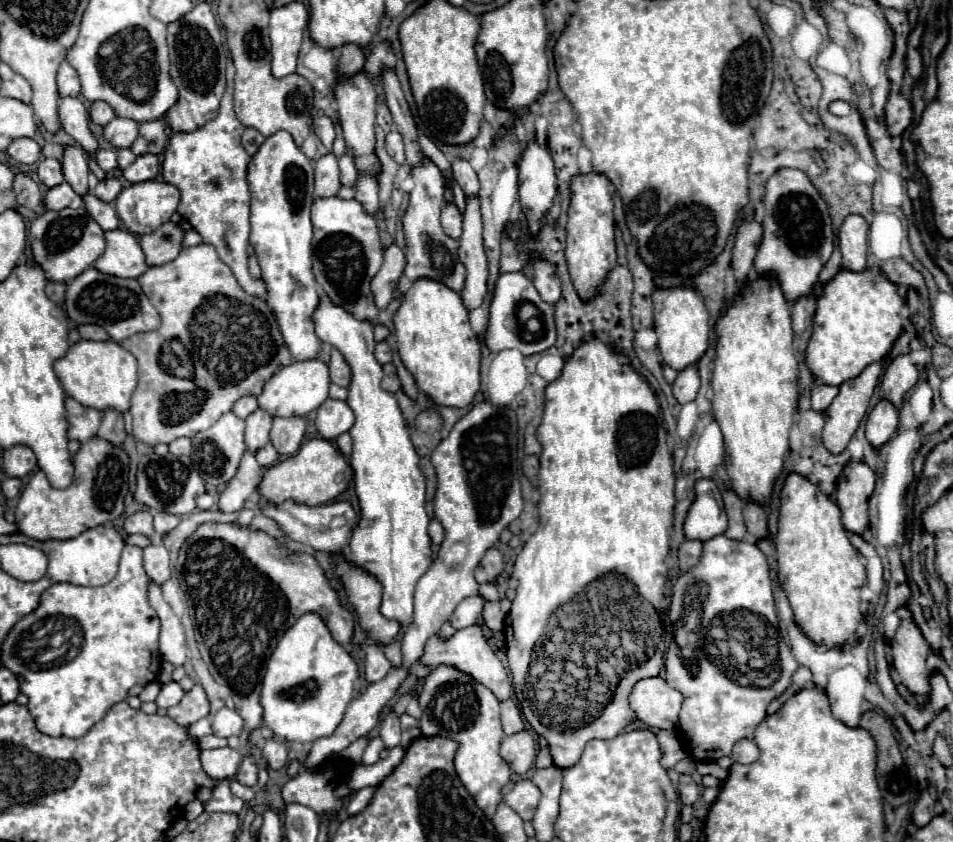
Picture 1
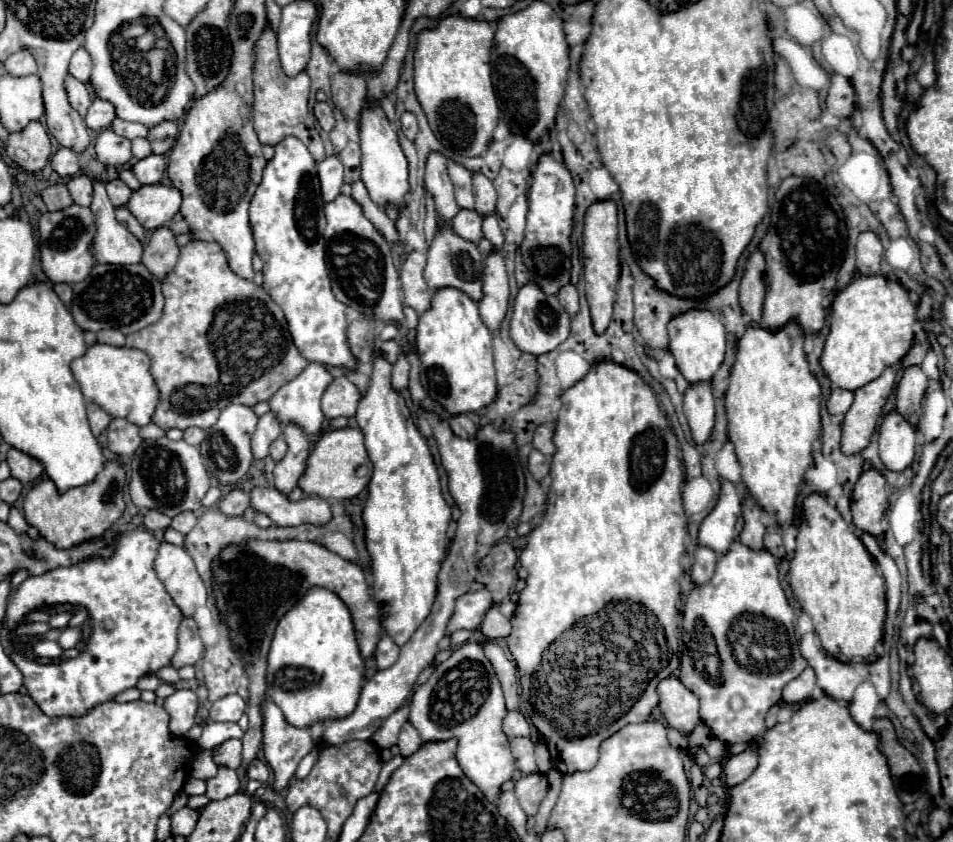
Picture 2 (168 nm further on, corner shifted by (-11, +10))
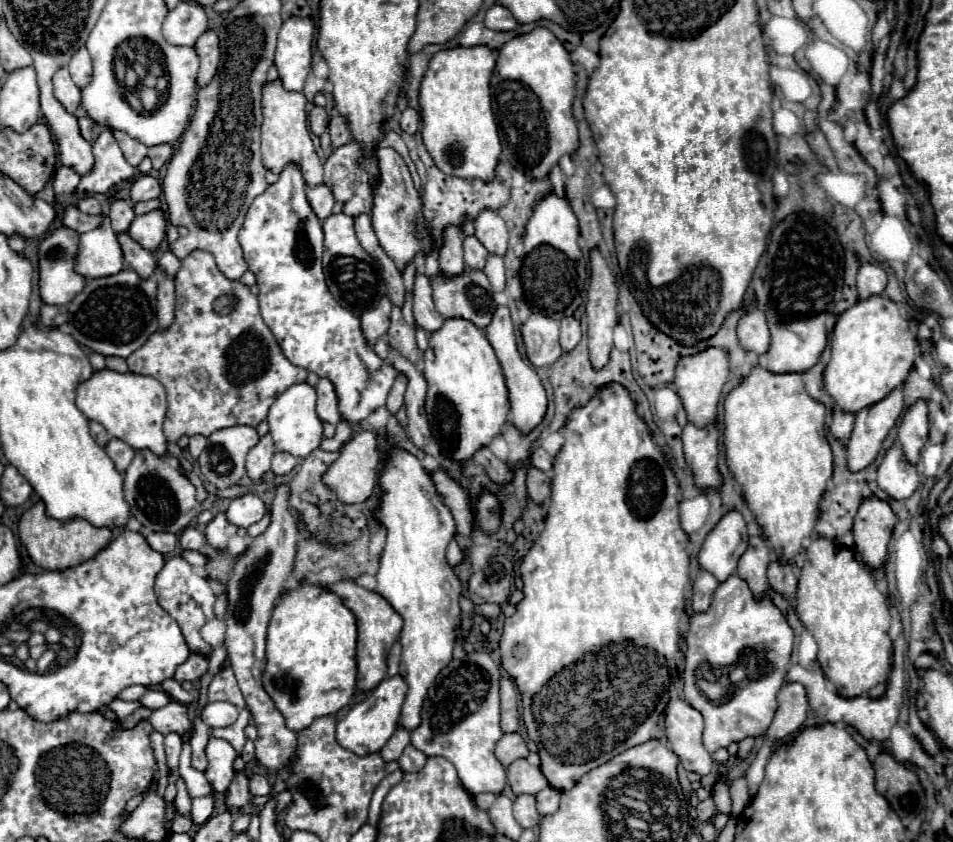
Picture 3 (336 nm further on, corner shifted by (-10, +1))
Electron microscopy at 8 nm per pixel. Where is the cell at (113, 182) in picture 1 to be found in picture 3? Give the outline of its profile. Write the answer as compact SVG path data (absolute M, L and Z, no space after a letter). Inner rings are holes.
M114 199L110 203L110 219L112 219L112 229L116 233L126 231L134 219L134 209L128 201L124 199Z

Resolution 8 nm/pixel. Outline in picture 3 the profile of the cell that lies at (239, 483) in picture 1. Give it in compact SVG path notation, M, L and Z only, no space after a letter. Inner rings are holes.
M218 513L206 527L206 541L216 547L216 549L224 549L228 539L238 531L238 527L232 527L232 523L228 523L224 513Z

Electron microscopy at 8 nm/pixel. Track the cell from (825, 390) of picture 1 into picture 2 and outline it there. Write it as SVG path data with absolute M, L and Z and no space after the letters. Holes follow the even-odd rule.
M833 388L829 400L827 400L827 412L831 416L835 414L845 414L853 404L853 392L849 390L841 390L841 388Z

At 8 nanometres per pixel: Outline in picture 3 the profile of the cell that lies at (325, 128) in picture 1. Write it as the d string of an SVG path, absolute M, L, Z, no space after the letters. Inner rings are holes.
M314 107L310 113L308 113L308 123L310 123L310 129L314 135L322 135L326 129L328 129L328 113L324 107Z

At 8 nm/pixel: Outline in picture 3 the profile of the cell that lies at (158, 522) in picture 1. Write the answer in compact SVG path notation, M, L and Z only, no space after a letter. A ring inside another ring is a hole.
M186 527L180 533L180 547L182 549L194 549L194 551L204 551L204 535L196 527Z

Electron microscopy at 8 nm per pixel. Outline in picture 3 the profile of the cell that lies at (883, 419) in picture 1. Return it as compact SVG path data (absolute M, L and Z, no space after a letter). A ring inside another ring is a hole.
M892 445L880 467L878 467L878 487L884 489L894 499L910 497L918 487L918 473L908 459L904 459L904 451L898 445Z

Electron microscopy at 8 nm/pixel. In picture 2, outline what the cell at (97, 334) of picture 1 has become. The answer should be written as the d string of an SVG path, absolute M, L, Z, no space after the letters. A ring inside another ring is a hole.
M101 330L97 332L97 342L109 346L125 346L125 336L119 330Z

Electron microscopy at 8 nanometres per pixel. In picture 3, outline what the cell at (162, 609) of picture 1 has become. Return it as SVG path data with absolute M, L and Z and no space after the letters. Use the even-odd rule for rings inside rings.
M190 655L178 669L174 679L176 681L194 681L198 677L202 677L208 671L208 659L204 659L204 655Z

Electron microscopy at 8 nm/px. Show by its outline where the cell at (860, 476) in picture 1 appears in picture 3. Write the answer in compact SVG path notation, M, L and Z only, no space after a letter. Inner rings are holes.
M868 497L862 501L856 517L854 517L854 527L852 527L852 533L854 533L854 547L856 551L862 555L862 561L870 567L880 567L888 555L888 541L890 541L890 535L892 535L892 529L896 525L896 515L894 511L890 509L888 501L882 501L878 497Z

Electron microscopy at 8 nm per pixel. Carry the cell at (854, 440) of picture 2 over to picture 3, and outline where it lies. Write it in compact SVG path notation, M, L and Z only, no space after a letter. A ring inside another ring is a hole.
M898 387L896 391L888 393L880 403L864 407L864 411L856 413L856 423L846 443L846 459L850 471L860 471L876 459L884 437L894 427L902 411L904 399L902 389Z

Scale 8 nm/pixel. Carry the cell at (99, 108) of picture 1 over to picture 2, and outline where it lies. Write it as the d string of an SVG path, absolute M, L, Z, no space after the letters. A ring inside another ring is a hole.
M95 98L93 104L89 106L87 110L87 116L85 116L85 122L91 130L103 130L103 128L109 128L111 122L115 118L115 108L111 102L105 102L101 98Z

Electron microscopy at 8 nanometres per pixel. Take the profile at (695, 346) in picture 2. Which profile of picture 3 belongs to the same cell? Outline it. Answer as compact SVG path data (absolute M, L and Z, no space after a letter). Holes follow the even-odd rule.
M706 347L694 355L684 355L678 359L674 385L688 413L688 421L692 421L698 427L704 427L706 423L716 419L716 407L726 379L728 379L728 359L722 347Z

